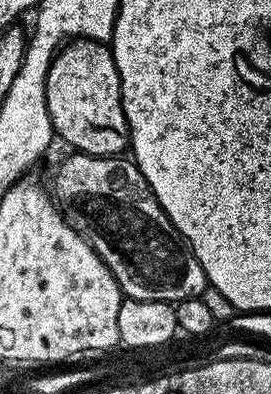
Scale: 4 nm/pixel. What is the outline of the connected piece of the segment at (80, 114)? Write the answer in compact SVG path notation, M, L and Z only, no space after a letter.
M90 38L67 41L48 68L46 107L55 135L74 146L70 148L75 151L108 158L121 155L129 147L130 129L122 107L120 76L109 45Z

